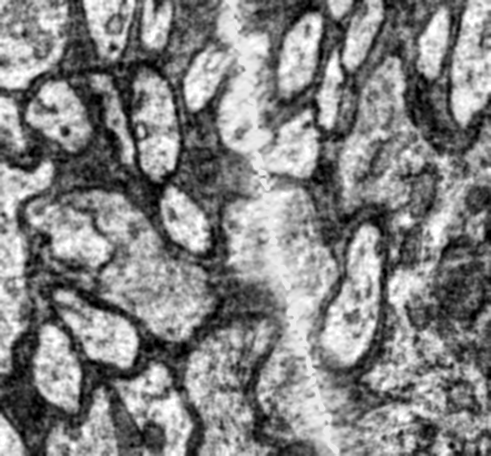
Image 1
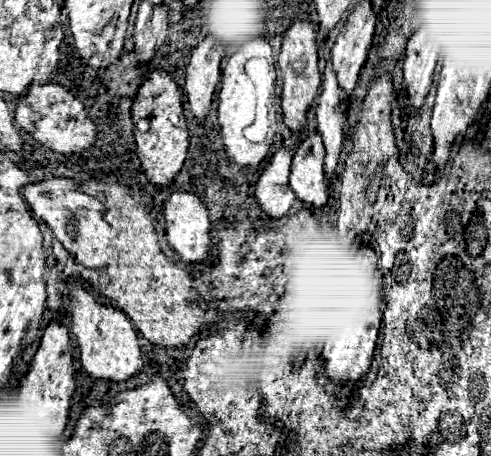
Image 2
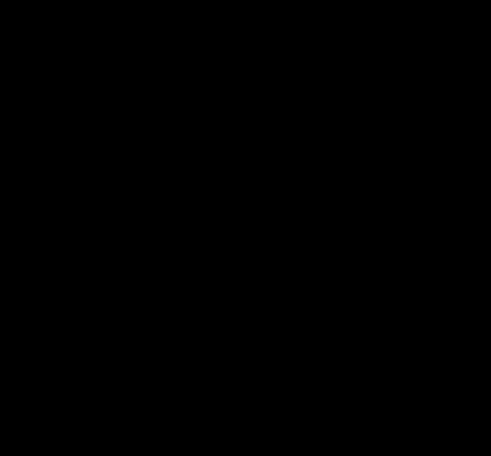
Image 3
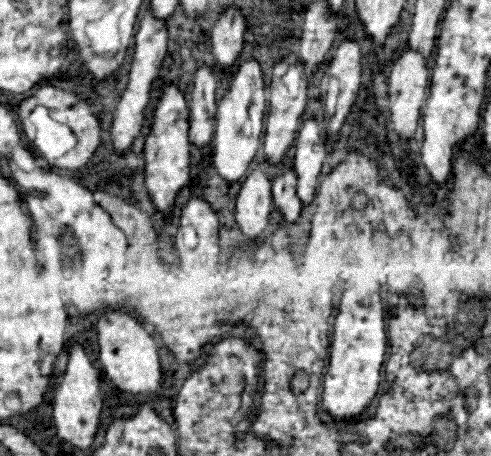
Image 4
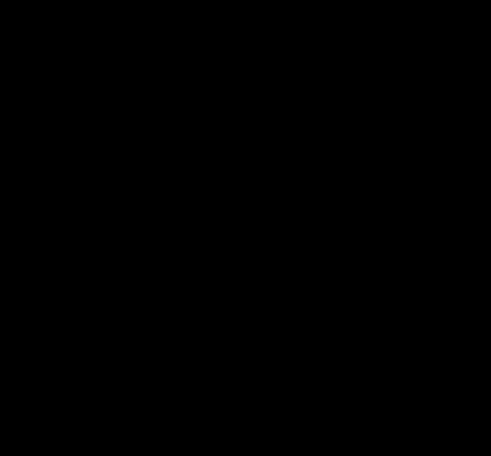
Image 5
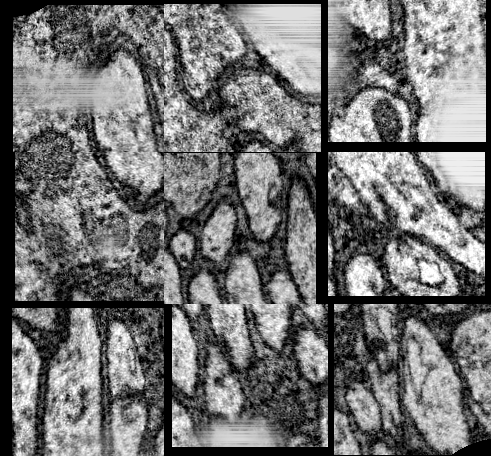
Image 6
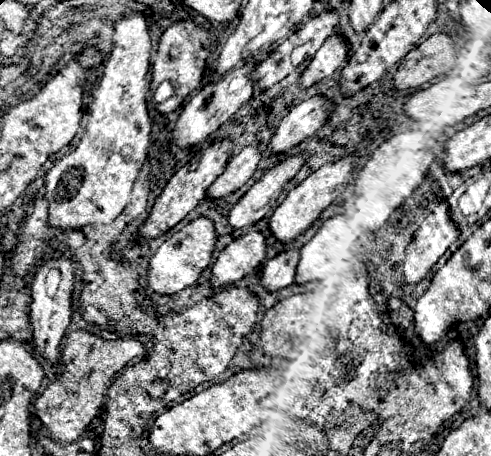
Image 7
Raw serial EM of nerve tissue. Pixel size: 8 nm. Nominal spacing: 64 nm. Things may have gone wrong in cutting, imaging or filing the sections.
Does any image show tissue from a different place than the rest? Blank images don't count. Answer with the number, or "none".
none

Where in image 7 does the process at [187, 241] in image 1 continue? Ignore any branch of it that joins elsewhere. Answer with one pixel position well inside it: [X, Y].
[187, 252]

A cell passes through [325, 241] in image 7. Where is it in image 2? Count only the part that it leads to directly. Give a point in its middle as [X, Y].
[330, 130]

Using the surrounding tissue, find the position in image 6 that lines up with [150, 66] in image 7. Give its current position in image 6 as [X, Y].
[428, 247]

